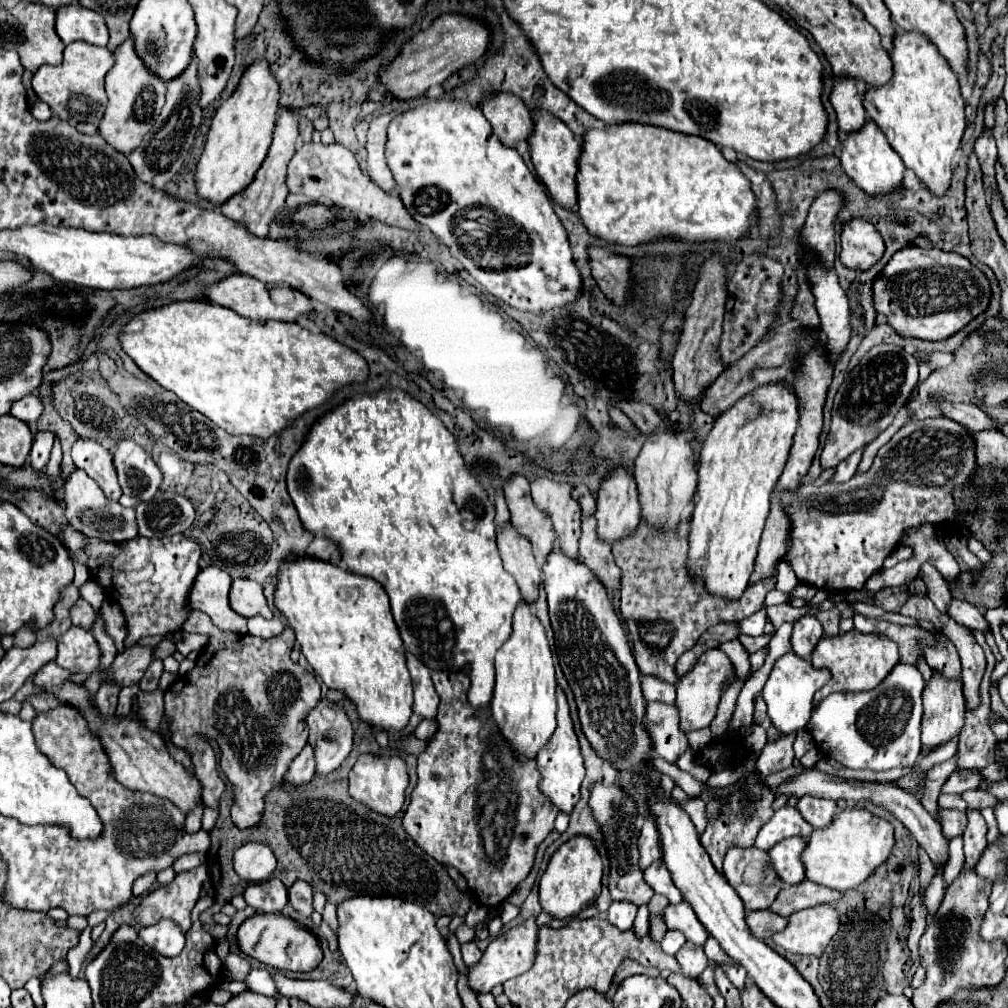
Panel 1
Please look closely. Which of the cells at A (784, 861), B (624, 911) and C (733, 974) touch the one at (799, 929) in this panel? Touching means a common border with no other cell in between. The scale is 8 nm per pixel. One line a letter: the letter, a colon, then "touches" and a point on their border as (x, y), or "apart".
A: apart
B: apart
C: apart

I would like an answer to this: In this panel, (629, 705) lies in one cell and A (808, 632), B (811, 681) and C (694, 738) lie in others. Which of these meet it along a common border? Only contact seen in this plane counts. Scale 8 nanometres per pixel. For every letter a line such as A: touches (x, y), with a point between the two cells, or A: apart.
A: apart
B: apart
C: apart

